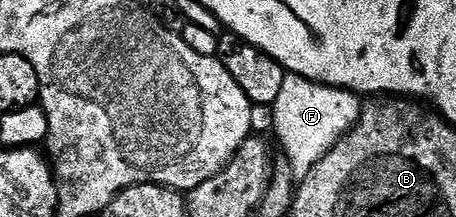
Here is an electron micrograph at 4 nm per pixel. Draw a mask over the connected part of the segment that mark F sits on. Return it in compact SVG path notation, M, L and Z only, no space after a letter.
M288 73L269 114L275 126L275 135L287 154L290 174L296 180L303 180L327 156L329 149L333 149L335 142L354 127L360 110L361 99L354 91L314 83L300 75Z

